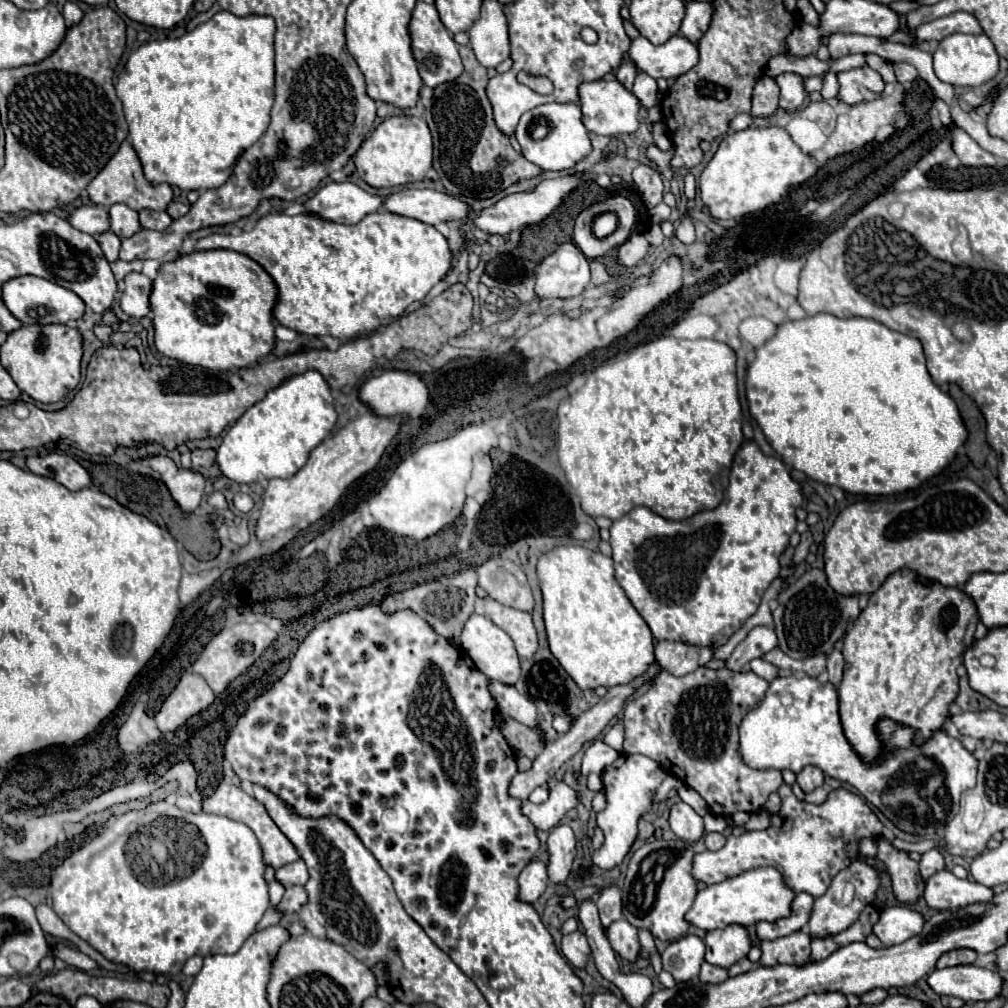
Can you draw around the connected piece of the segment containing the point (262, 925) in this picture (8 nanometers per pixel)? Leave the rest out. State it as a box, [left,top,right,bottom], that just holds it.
[255,906,281,932]

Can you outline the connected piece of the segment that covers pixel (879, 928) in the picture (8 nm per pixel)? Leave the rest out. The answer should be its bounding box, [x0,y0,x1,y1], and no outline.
[873,906,923,946]

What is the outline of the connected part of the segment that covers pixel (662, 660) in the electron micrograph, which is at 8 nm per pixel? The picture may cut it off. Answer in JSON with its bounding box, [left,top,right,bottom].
[655,640,715,676]

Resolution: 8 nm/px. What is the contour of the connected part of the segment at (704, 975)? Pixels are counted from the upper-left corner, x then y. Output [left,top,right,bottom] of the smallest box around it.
[699,962,727,982]

